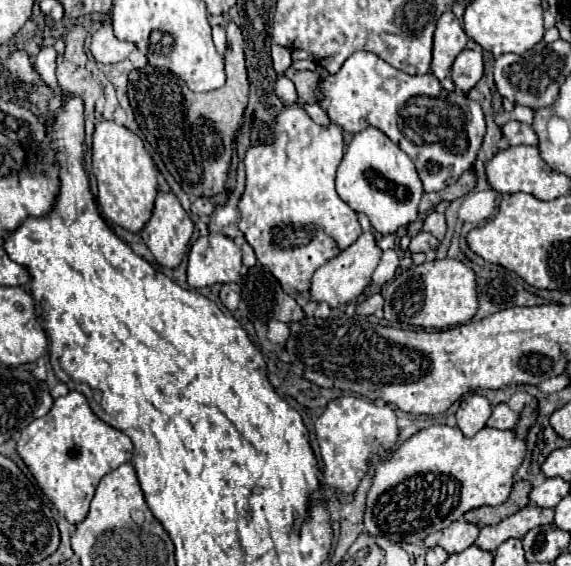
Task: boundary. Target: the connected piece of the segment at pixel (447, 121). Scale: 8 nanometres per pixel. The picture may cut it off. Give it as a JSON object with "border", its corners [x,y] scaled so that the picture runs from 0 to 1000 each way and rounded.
{"border":[[[620,92],[602,110],[602,117],[595,120],[592,131],[574,134],[560,148],[560,163],[564,163],[560,191],[567,198],[574,198],[574,208],[585,219],[592,219],[599,230],[623,237],[644,223],[655,223],[655,226],[669,230],[690,254],[697,254],[725,286],[732,311],[739,318],[743,339],[774,336],[788,314],[795,322],[816,300],[823,300],[834,283],[834,272],[844,258],[844,244],[851,237],[851,216],[848,216],[848,201],[844,201],[844,191],[837,180],[823,177],[806,159],[802,159],[802,173],[795,170],[799,163],[781,163],[774,155],[774,148],[764,141],[764,134],[757,134],[757,131],[718,134],[704,124],[694,124],[690,117],[683,117],[680,110],[673,110],[669,102],[662,102],[651,92]]]}

